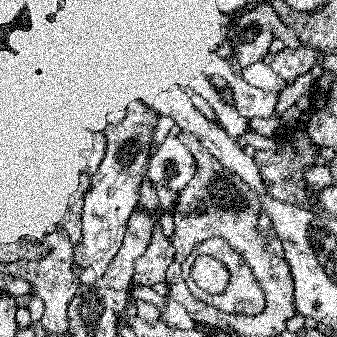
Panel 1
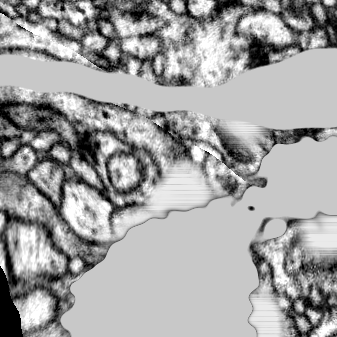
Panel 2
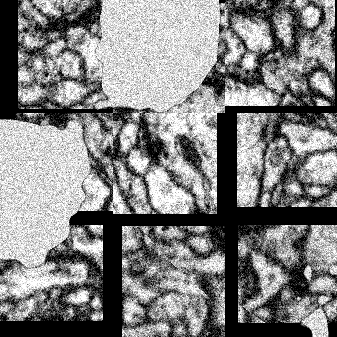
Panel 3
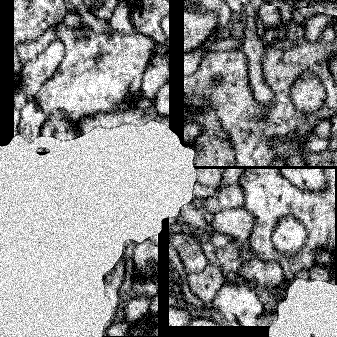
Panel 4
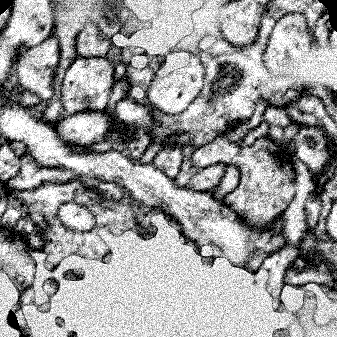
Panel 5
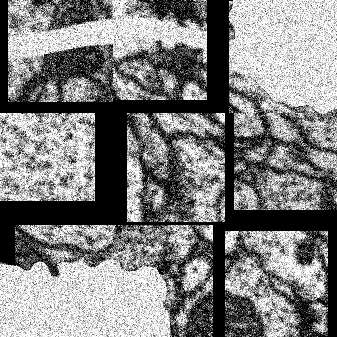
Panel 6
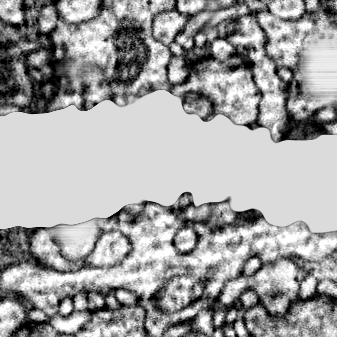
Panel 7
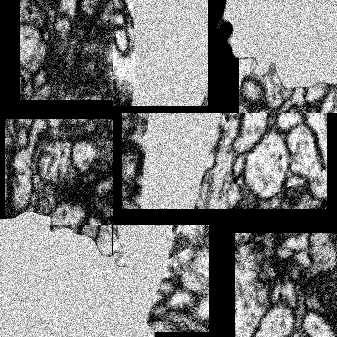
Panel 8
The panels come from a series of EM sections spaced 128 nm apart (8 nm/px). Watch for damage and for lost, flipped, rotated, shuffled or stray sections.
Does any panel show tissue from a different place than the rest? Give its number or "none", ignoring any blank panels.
6

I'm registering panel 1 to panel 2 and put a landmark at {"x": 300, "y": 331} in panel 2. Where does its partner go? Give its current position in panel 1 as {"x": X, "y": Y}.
{"x": 171, "y": 327}

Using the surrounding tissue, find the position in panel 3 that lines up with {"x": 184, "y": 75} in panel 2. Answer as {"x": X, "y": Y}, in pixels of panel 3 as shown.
{"x": 170, "y": 125}

